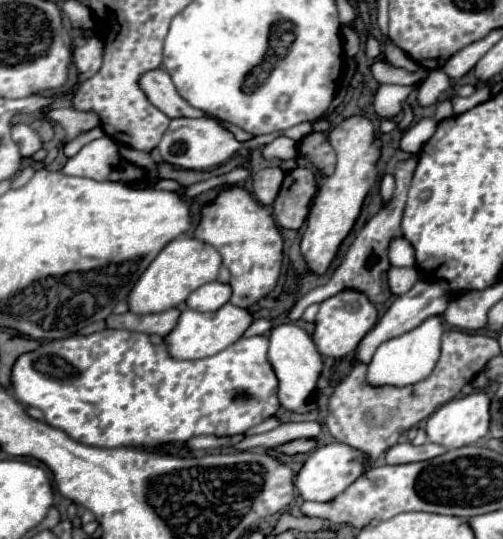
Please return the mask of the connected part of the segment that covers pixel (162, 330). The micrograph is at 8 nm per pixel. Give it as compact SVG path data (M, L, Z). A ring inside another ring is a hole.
M167 309L161 313L151 313L151 315L135 315L131 311L123 315L111 315L105 319L109 329L127 329L127 331L139 331L147 335L161 335L165 337L177 323L179 319L179 309Z

